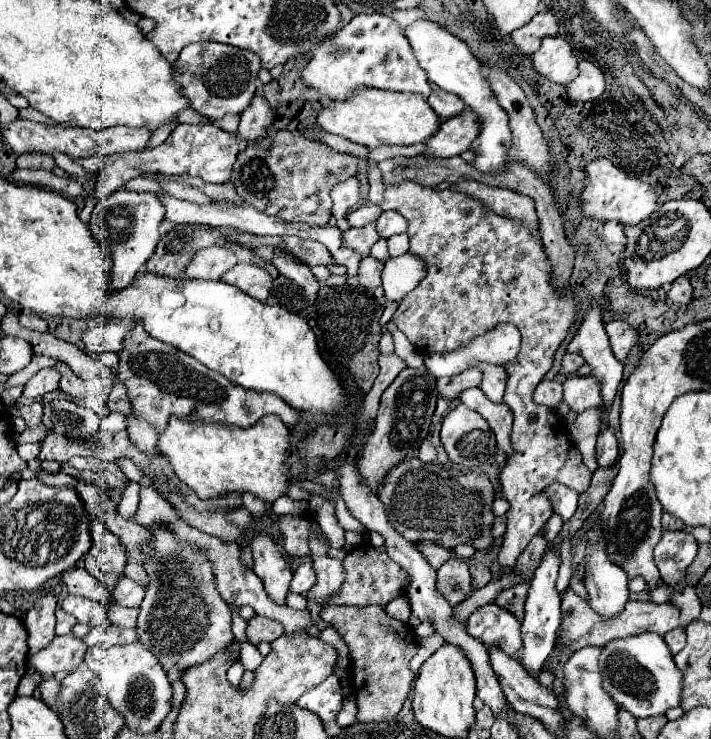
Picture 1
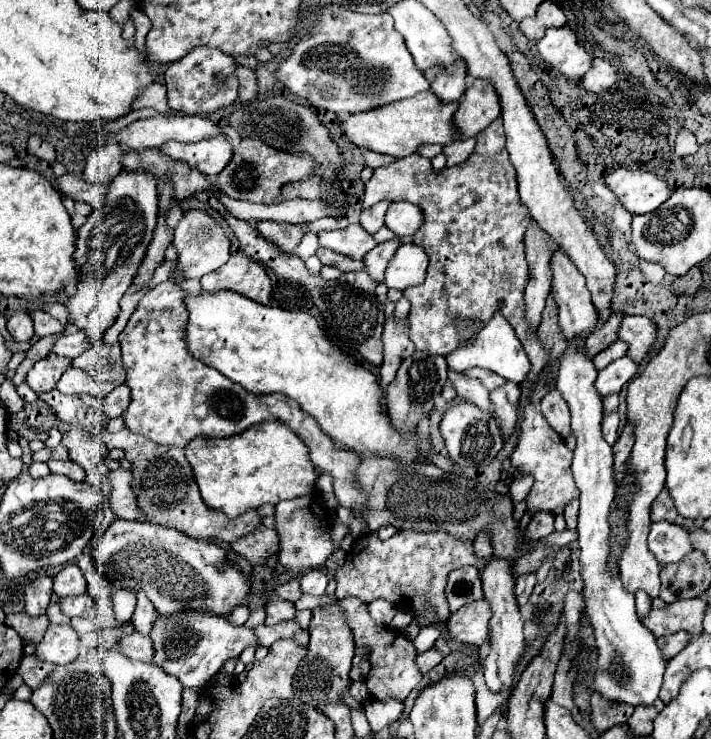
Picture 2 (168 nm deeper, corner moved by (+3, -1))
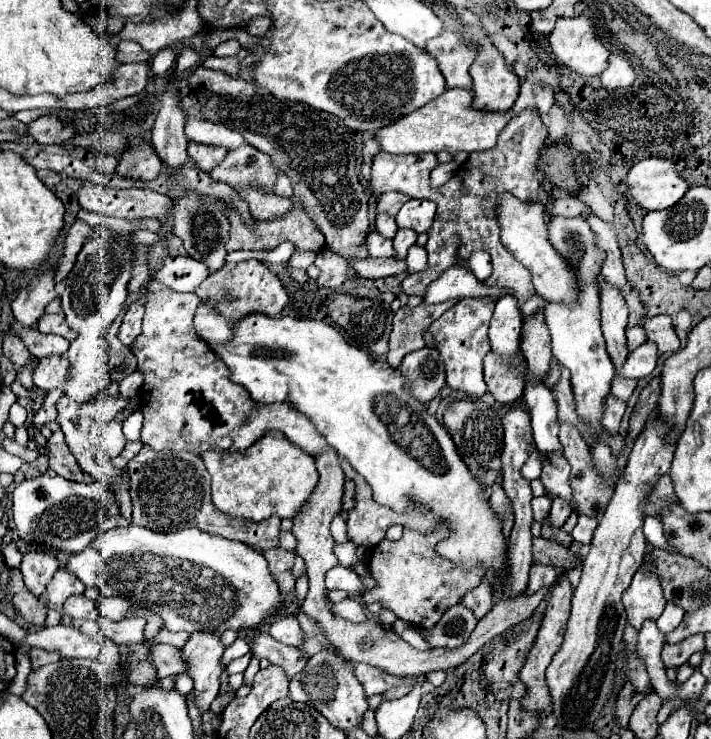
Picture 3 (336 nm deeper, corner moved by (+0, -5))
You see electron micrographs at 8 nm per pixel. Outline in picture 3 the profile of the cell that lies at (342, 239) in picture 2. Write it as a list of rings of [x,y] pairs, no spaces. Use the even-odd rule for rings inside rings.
[[[374,231],[366,237],[366,245],[368,245],[370,257],[394,257],[396,255],[396,251],[392,247],[392,239],[382,237],[378,231]]]

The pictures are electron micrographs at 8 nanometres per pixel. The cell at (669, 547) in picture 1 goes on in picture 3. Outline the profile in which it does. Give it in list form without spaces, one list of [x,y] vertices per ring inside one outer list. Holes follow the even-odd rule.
[[[646,515],[644,517],[644,537],[650,545],[654,547],[660,547],[660,549],[668,549],[668,551],[674,551],[668,541],[664,539],[664,531],[662,531],[662,523],[658,517],[650,517]]]

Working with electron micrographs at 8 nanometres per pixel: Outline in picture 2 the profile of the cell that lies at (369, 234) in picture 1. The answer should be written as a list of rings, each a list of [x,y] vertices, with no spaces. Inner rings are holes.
[[[379,201],[377,205],[373,205],[373,209],[363,211],[363,213],[361,213],[361,221],[359,221],[359,225],[361,225],[367,233],[375,235],[375,233],[383,227],[383,217],[385,217],[387,207],[389,207],[387,201]]]

